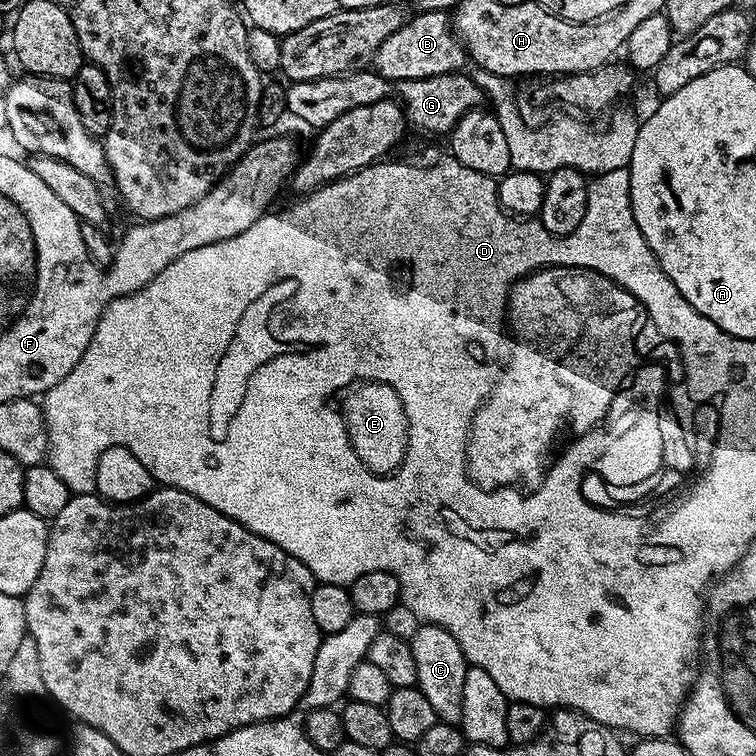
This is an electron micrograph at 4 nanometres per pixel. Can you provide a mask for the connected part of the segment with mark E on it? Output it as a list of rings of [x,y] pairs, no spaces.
[[[369,381],[355,388],[358,389],[347,393],[349,396],[344,402],[344,408],[342,407],[342,417],[347,426],[351,446],[365,468],[370,469],[376,475],[391,475],[400,467],[404,460],[405,451],[408,449],[408,419],[404,403],[401,396],[389,384]]]

